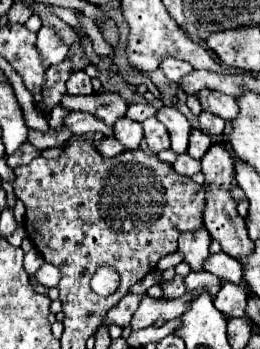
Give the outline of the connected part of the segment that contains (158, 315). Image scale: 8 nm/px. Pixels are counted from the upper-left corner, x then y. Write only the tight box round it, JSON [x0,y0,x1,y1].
[131,288,205,330]

